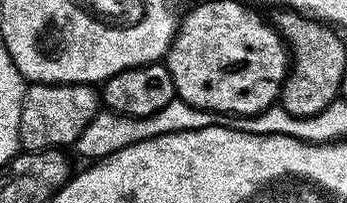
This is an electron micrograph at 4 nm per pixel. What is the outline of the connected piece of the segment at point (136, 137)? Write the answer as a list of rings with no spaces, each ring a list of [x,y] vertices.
[[[177,98],[168,106],[164,106],[164,110],[160,110],[160,114],[152,114],[148,118],[132,118],[109,110],[102,110],[99,111],[96,118],[92,118],[88,130],[84,130],[84,134],[80,134],[76,152],[79,152],[84,159],[90,160],[86,162],[97,162],[108,159],[120,150],[128,150],[128,146],[136,146],[140,142],[148,142],[152,138],[171,136],[181,132],[195,132],[205,128],[228,128],[231,127],[231,124],[231,117],[218,117],[215,112],[205,112],[199,108],[193,108]]]

